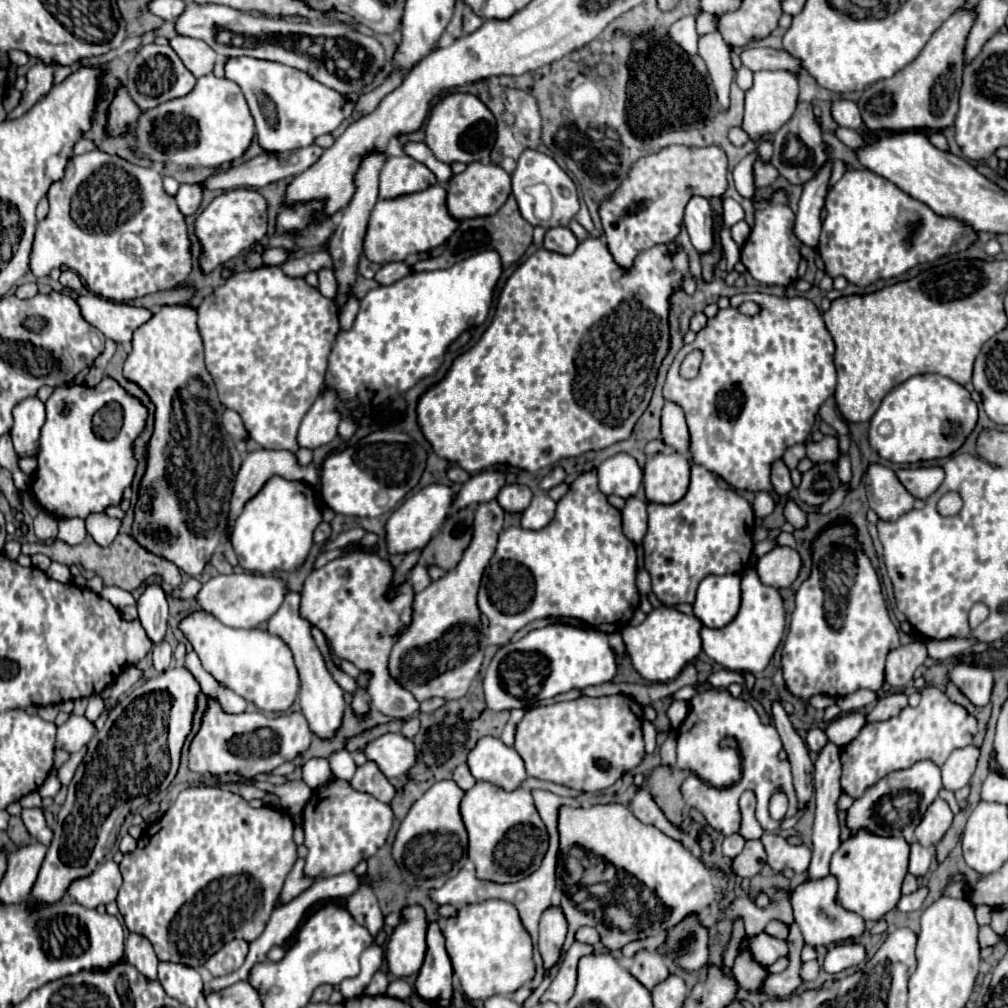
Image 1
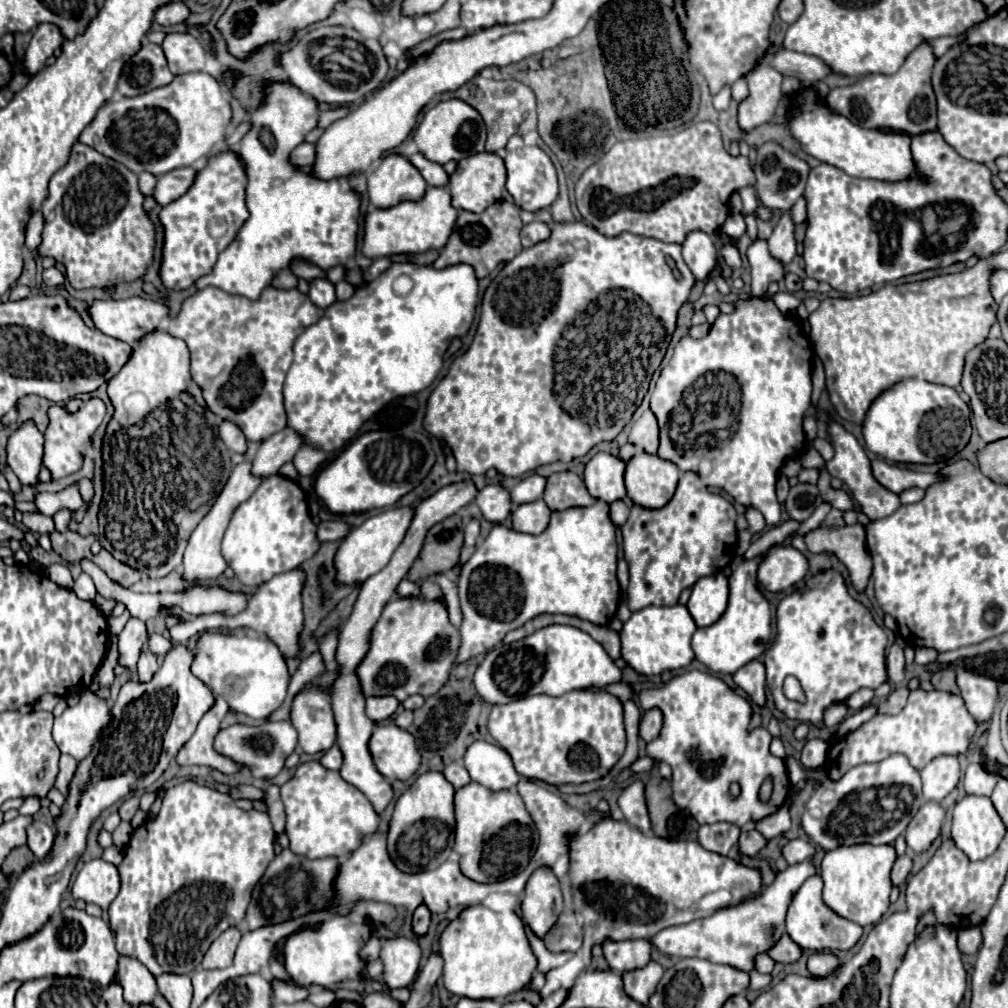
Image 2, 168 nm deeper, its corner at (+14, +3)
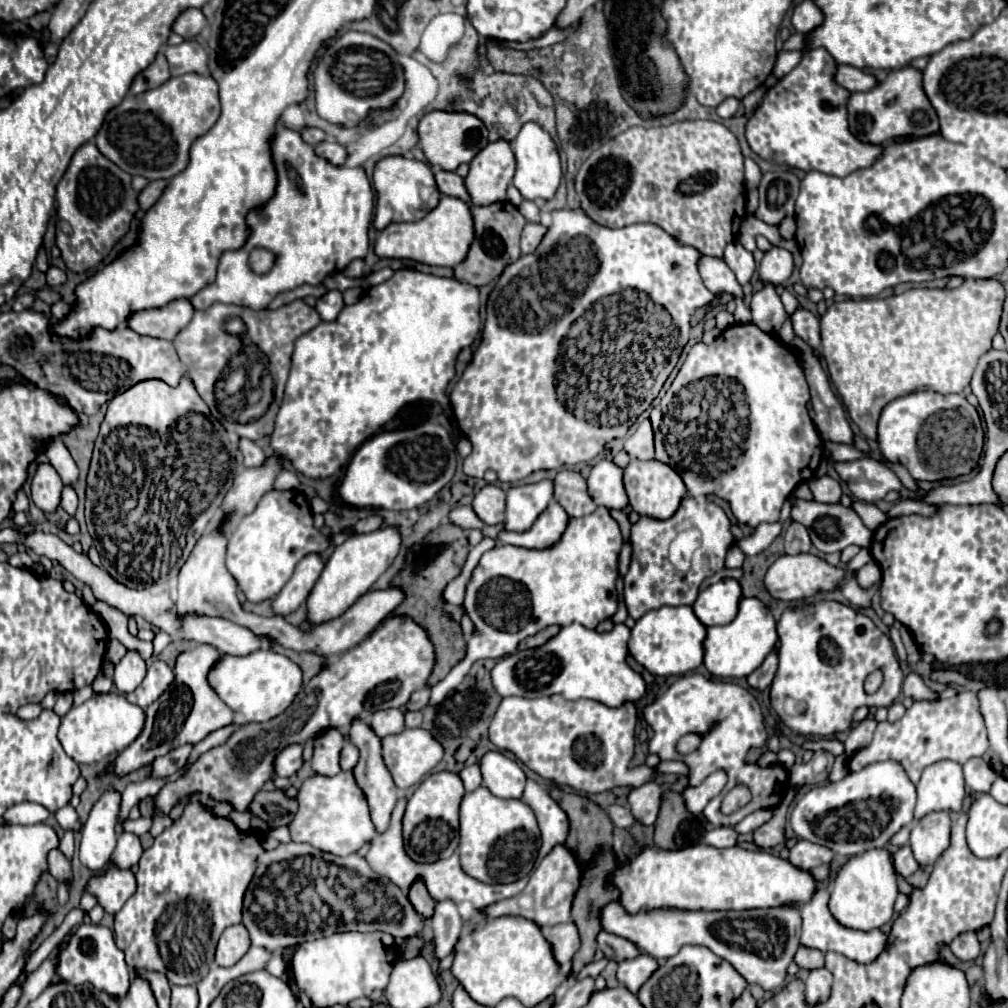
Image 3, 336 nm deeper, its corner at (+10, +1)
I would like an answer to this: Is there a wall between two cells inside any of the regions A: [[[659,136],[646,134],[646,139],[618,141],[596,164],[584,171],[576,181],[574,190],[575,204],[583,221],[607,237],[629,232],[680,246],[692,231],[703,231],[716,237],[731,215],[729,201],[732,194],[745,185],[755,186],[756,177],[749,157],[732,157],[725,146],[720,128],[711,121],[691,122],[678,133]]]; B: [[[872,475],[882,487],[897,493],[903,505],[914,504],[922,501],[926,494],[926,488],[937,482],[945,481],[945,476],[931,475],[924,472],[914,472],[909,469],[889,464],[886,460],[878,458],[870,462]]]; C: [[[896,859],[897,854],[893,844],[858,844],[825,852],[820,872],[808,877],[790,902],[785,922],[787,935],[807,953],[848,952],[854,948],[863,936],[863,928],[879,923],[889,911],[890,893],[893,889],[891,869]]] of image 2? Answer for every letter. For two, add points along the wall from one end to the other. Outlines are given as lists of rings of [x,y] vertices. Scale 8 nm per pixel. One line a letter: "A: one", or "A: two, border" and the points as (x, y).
A: one
B: two, border (925, 489), (911, 487), (905, 488), (898, 493)
C: two, border (818, 873), (822, 881), (821, 895), (823, 902), (833, 912), (863, 927)

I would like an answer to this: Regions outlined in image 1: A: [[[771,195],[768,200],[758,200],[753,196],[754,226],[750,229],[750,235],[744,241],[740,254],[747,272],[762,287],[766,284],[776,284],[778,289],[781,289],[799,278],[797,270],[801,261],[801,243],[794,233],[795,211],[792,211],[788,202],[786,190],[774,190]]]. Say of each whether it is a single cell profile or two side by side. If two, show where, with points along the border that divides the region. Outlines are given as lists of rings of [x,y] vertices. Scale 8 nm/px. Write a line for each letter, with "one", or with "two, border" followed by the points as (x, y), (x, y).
A: one

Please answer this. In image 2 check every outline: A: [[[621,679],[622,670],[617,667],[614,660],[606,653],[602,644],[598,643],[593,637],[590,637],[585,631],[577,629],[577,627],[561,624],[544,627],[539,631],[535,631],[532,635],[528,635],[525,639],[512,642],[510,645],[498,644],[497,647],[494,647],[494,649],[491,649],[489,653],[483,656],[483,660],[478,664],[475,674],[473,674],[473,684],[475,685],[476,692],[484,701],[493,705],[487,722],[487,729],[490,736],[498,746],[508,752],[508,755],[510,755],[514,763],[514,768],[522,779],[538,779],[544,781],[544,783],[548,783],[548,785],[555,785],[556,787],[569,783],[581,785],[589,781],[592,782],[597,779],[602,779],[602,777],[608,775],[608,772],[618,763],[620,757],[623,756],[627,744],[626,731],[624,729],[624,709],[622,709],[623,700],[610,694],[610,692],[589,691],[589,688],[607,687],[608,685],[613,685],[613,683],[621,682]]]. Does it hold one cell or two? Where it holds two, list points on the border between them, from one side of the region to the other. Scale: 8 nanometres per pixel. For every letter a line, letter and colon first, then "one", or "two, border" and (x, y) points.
A: two, border (588, 690), (572, 689), (557, 696), (538, 693), (507, 703), (496, 703), (493, 706)

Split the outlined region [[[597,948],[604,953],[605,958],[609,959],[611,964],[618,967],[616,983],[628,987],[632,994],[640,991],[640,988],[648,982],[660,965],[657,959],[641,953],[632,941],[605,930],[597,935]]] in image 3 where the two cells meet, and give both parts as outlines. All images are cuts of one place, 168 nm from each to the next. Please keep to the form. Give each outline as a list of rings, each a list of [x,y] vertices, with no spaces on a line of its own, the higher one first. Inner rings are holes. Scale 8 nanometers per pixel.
[[[605,930],[597,935],[597,948],[604,953],[605,958],[609,959],[611,964],[634,959],[637,955],[641,955],[635,943]]]
[[[644,953],[634,959],[617,962],[615,963],[615,967],[618,967],[616,983],[623,984],[632,994],[637,994],[657,971],[659,965],[660,961]]]

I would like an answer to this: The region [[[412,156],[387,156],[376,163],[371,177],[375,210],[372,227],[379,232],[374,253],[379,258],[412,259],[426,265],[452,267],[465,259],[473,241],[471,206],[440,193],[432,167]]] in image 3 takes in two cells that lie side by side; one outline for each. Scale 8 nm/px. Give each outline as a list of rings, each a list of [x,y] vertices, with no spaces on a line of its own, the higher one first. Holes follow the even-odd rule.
[[[398,155],[384,157],[376,163],[369,181],[375,196],[372,227],[378,232],[390,223],[419,221],[438,206],[441,193],[434,180],[432,167],[420,159],[416,161],[412,156]]]
[[[449,195],[440,196],[438,206],[423,219],[390,223],[377,234],[374,253],[379,258],[412,259],[426,265],[452,267],[465,259],[473,241],[473,217],[467,202]]]

